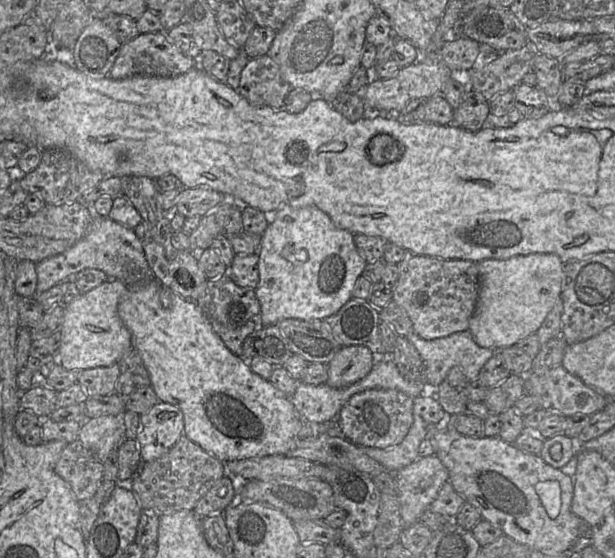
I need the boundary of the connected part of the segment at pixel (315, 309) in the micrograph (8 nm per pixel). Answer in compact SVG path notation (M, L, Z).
M282 206L269 216L258 249L259 283L255 289L263 326L295 318L320 319L335 314L352 298L355 282L366 261L354 243L354 234L337 228L316 206Z

